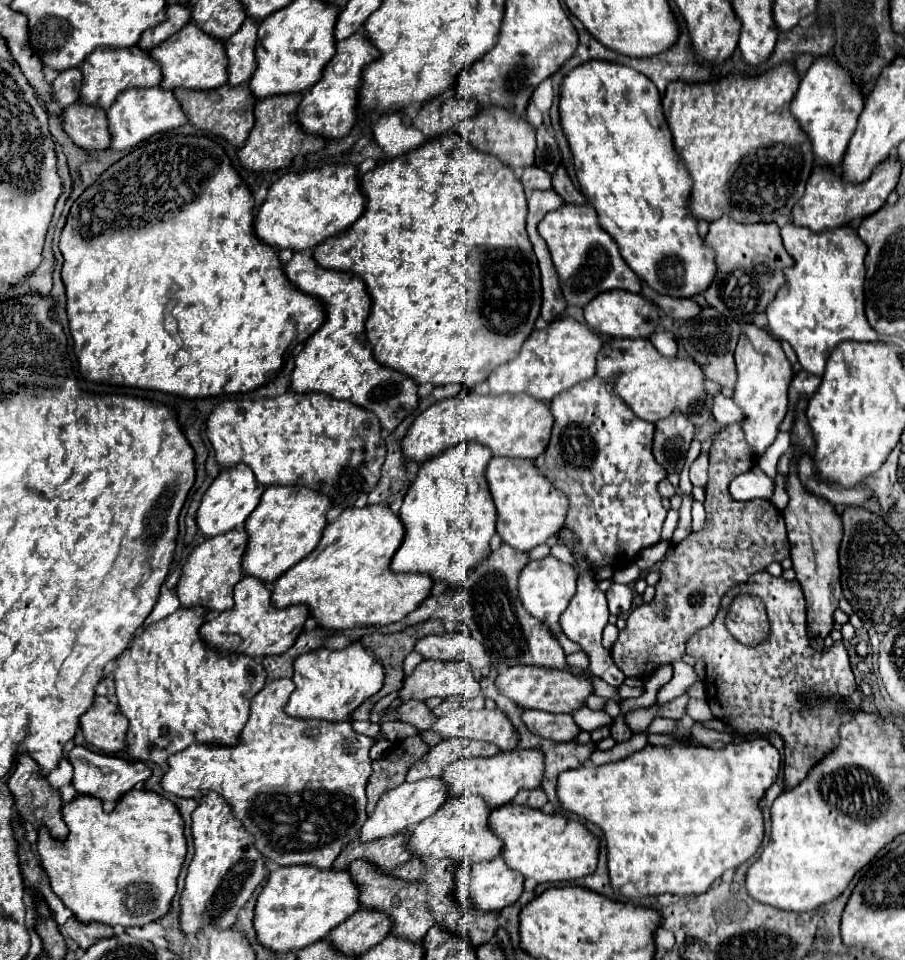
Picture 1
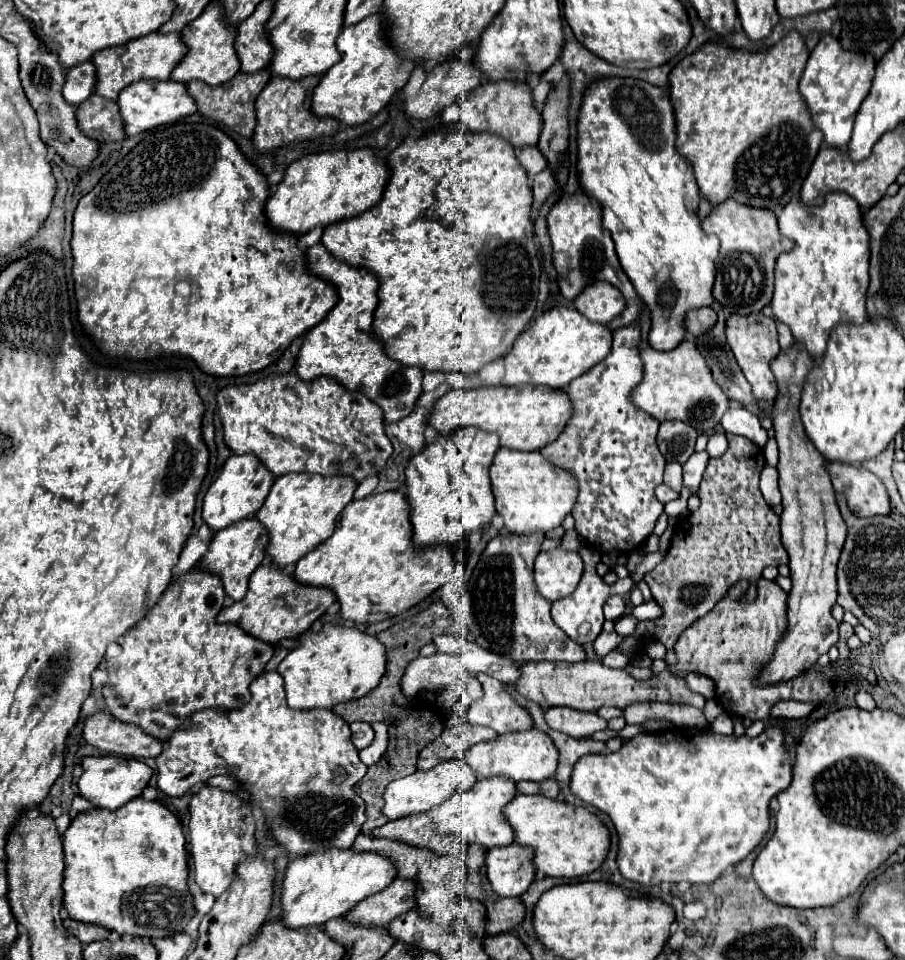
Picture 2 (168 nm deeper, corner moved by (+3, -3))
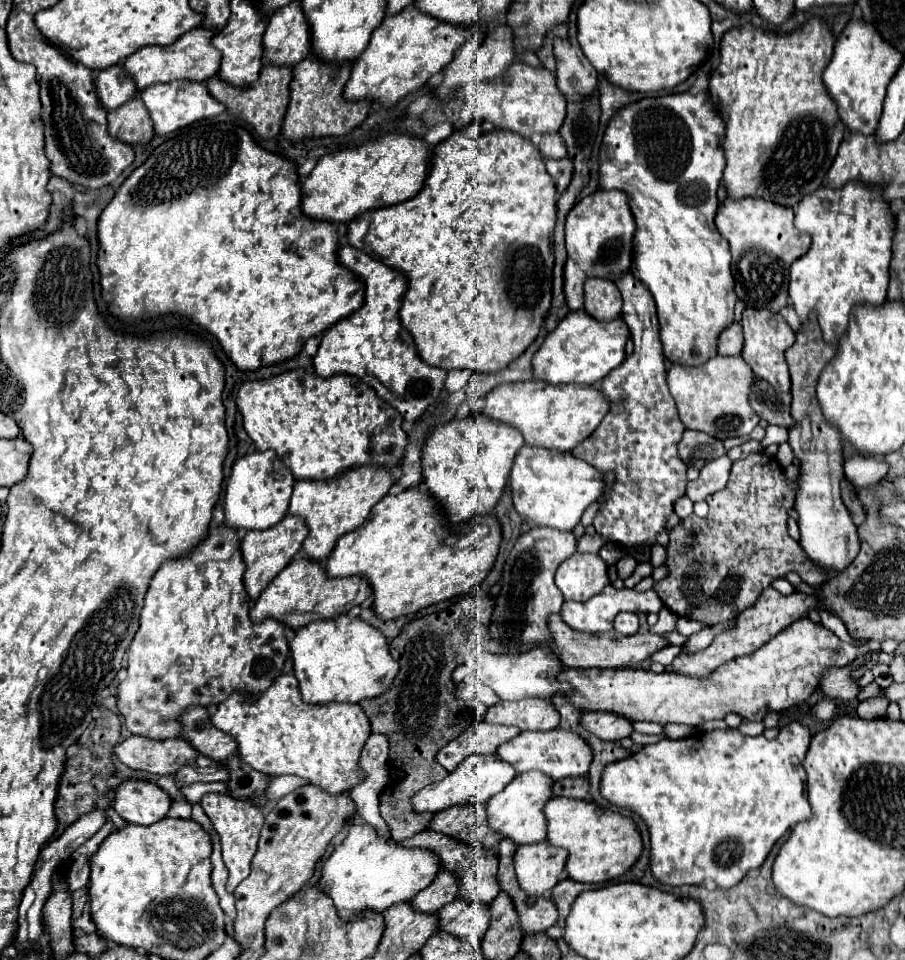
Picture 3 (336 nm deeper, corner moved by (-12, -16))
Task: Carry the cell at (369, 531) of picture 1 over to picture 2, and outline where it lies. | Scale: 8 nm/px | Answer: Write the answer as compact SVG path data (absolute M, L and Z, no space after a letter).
M386 491L386 493L368 495L368 497L360 499L360 501L348 503L348 505L344 507L344 511L338 515L338 523L336 523L336 529L334 529L332 537L328 537L328 541L320 543L314 551L306 553L306 555L296 563L292 577L294 577L294 581L298 581L300 585L326 587L326 589L330 589L330 591L336 595L336 601L340 603L340 615L342 615L344 619L350 619L350 621L364 621L366 617L374 617L374 615L396 617L396 615L400 615L400 613L412 609L414 605L418 605L420 601L424 601L426 597L430 597L436 589L440 589L444 583L448 583L456 567L458 567L458 559L454 557L454 553L452 553L450 547L434 547L434 549L430 549L430 551L420 551L418 555L412 551L412 525L410 525L410 521L408 521L408 501L406 501L406 497L404 497L400 491Z

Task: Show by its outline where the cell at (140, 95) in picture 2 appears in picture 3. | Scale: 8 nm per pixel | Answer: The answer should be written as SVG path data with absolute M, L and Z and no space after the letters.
M173 80L171 84L155 84L151 88L145 88L141 92L141 100L145 102L153 126L155 126L155 134L169 134L173 130L179 130L183 126L189 126L197 120L215 116L225 112L225 104L219 104L209 92L205 84L187 84L187 80Z

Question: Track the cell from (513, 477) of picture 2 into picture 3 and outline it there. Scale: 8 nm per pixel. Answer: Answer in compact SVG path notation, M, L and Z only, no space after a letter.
M523 446L511 470L511 490L515 510L537 526L573 530L585 508L603 494L603 474L571 452L547 452L547 448Z

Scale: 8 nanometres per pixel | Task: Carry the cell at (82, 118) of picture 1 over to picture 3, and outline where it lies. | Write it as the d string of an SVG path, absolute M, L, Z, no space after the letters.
M139 96L129 100L121 108L111 110L107 120L109 120L109 134L131 146L147 144L155 134L151 116L147 116L147 108L143 108L143 100Z

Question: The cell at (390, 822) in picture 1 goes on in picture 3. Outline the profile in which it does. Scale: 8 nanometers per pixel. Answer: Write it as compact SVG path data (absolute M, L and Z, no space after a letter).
M473 754L467 756L453 772L449 772L447 778L419 790L413 796L413 808L417 812L441 812L455 804L486 804L491 796L501 792L513 780L515 774L515 768L511 768L511 764L503 764L503 760L499 760L495 754Z

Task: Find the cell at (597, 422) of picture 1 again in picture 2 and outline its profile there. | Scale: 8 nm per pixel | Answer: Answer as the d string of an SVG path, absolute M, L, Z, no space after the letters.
M636 325L614 331L610 355L566 387L572 401L572 417L558 439L540 451L576 479L578 501L572 509L576 531L592 547L602 547L598 551L604 553L632 553L642 547L642 541L654 531L656 519L664 511L664 505L654 497L666 465L656 445L660 423L630 401L632 389L642 379L638 341L640 331Z

